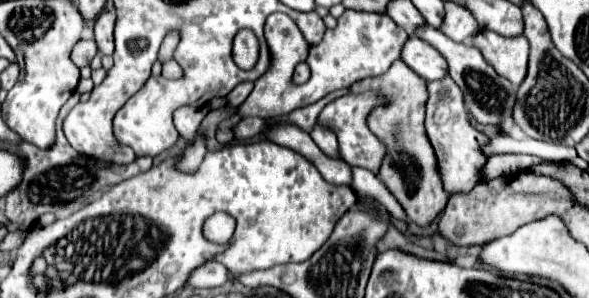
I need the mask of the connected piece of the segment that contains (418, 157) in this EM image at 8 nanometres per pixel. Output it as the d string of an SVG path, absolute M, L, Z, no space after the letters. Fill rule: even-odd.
M395 61L387 73L363 79L361 83L353 83L349 93L365 93L375 91L385 99L383 105L373 107L367 115L367 127L385 143L387 153L379 167L377 177L385 183L385 187L393 193L393 197L401 203L407 217L417 225L429 225L435 215L445 207L447 195L441 187L441 171L437 171L437 155L433 155L433 147L425 135L423 119L425 119L425 103L427 103L427 85L415 71L411 71L403 61Z

